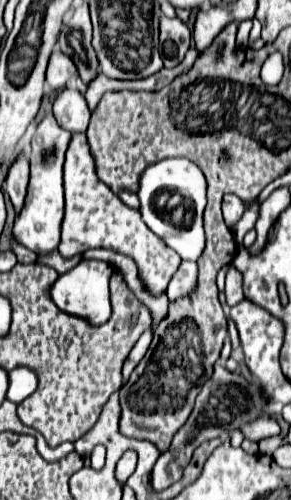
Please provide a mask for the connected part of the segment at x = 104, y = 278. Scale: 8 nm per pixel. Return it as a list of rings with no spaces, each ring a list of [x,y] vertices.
[[[80,261],[73,267],[58,277],[58,281],[52,285],[50,295],[56,307],[64,313],[70,313],[74,317],[86,319],[90,325],[100,325],[110,319],[110,291],[108,291],[108,281],[112,275],[112,267],[103,261]]]

